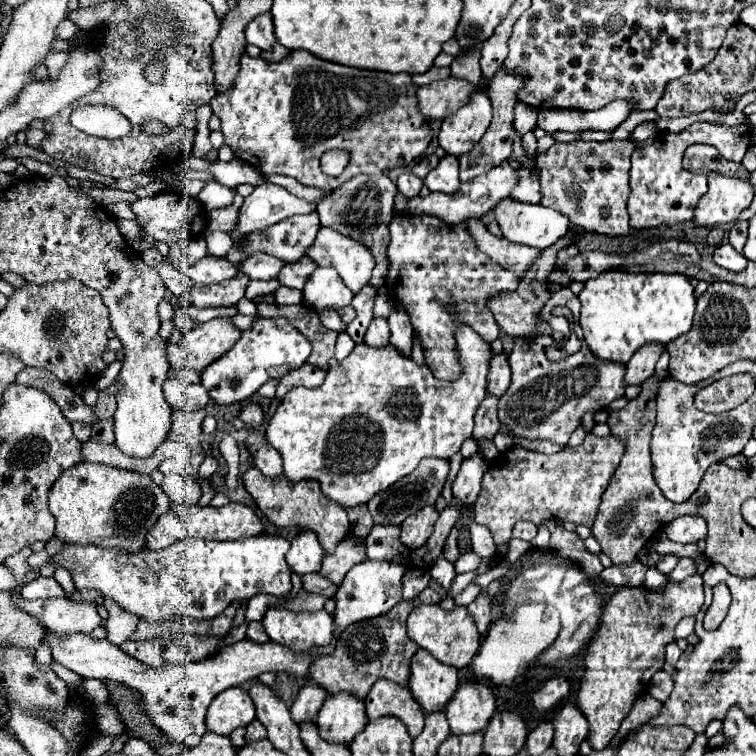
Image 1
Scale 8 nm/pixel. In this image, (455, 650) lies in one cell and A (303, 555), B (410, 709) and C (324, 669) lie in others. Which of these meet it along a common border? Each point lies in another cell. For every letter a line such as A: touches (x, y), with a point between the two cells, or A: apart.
A: apart
B: apart
C: touches (406, 620)

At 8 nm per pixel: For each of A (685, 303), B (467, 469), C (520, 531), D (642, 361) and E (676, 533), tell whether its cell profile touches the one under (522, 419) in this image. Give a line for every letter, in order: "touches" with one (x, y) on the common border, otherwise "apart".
A: touches (602, 359)
B: apart
C: apart
D: touches (624, 376)
E: apart

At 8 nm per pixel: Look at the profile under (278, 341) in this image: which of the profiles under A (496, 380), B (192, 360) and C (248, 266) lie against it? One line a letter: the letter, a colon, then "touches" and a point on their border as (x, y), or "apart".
A: apart
B: touches (221, 355)
C: apart

